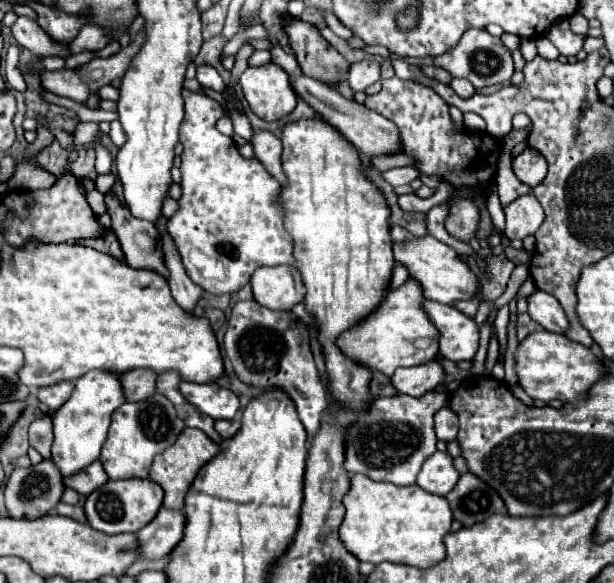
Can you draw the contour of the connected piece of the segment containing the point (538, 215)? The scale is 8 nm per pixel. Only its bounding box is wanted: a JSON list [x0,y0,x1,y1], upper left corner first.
[504,193,544,239]

